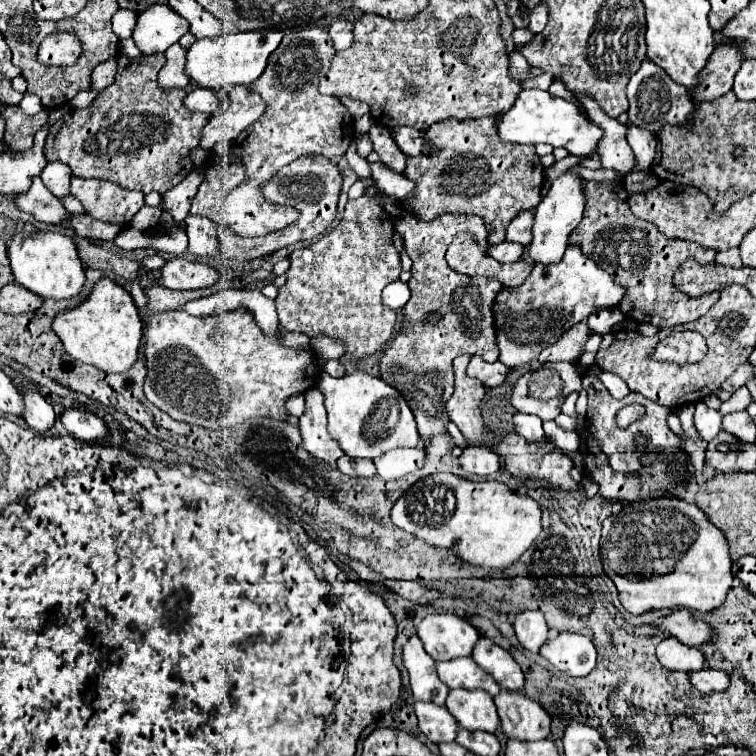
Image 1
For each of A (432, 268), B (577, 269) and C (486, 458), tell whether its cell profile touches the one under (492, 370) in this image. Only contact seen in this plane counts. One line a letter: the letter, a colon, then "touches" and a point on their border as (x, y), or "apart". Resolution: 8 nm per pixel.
A: touches (483, 358)
B: touches (503, 363)
C: apart

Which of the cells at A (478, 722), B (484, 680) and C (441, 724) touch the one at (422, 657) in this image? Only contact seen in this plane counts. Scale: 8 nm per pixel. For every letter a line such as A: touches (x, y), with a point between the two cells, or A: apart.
A: touches (445, 697)
B: touches (439, 677)
C: touches (429, 702)

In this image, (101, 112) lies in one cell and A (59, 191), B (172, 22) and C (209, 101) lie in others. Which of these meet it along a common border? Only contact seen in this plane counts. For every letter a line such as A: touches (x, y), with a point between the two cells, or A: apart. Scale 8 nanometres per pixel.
A: touches (65, 164)
B: touches (153, 54)
C: touches (188, 108)

